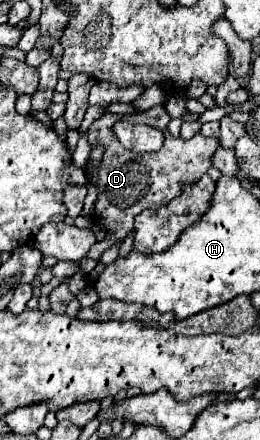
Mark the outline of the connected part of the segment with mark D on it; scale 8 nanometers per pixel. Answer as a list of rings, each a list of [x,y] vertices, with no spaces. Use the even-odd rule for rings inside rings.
[[[158,105],[154,109],[148,111],[138,111],[131,115],[118,115],[106,111],[98,120],[94,121],[88,129],[88,143],[94,149],[96,145],[104,147],[104,155],[100,159],[100,165],[94,165],[94,161],[88,157],[86,163],[86,173],[88,177],[96,179],[96,191],[98,191],[98,199],[94,205],[94,213],[92,219],[96,223],[100,223],[106,231],[106,239],[96,243],[90,251],[88,257],[90,259],[100,259],[100,255],[112,247],[114,241],[124,239],[128,235],[128,231],[134,229],[134,217],[138,213],[142,213],[144,209],[156,209],[166,205],[172,197],[180,195],[180,189],[184,183],[192,183],[196,179],[200,179],[208,167],[212,165],[212,153],[216,151],[218,141],[212,137],[204,137],[204,135],[194,135],[192,139],[174,139],[166,125],[170,123],[170,115],[166,111],[164,105]],[[126,119],[132,123],[146,123],[158,129],[164,129],[166,133],[166,141],[164,147],[160,151],[154,153],[132,153],[128,149],[124,149],[120,145],[120,141],[116,141],[112,126],[119,120]],[[96,169],[96,173],[92,173]]]

